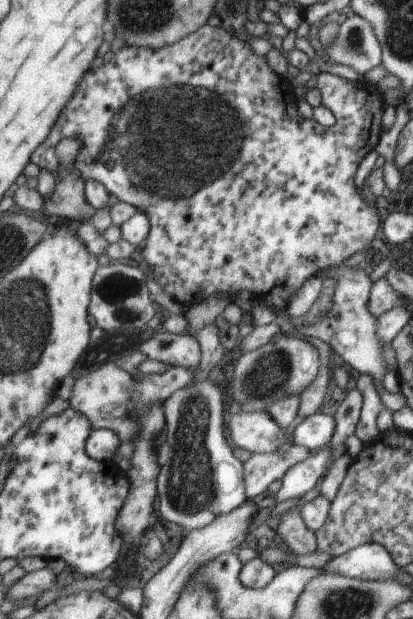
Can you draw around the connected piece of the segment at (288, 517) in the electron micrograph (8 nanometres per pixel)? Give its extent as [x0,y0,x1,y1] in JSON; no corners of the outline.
[274,510,318,556]

